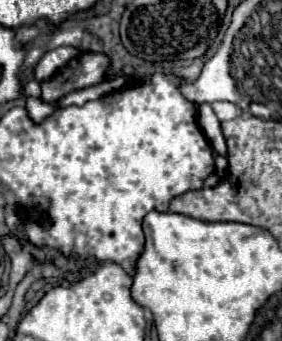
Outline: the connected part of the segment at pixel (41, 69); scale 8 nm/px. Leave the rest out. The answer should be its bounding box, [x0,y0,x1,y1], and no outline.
[34,47,80,81]

